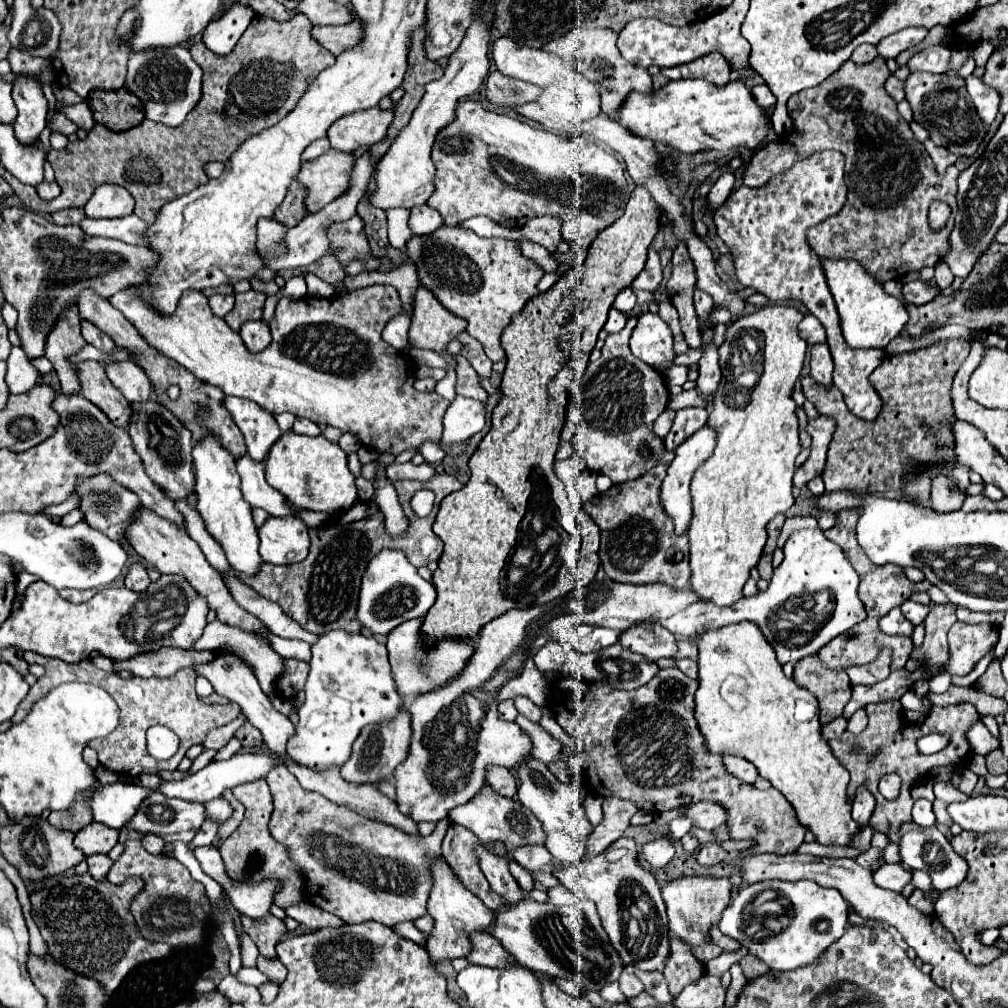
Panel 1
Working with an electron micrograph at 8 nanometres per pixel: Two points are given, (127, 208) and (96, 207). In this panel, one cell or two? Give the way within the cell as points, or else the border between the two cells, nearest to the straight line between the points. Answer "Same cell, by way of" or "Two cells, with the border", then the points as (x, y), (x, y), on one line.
Same cell, by way of (105, 209)

